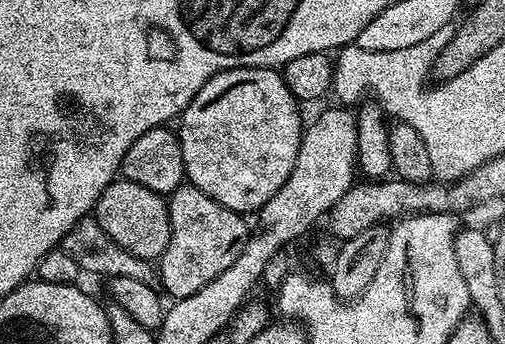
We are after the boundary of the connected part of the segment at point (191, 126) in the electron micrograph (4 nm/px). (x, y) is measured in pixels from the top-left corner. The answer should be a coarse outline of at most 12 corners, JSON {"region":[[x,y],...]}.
{"region":[[275,68],[220,72],[186,106],[187,183],[259,213],[301,105]]}

